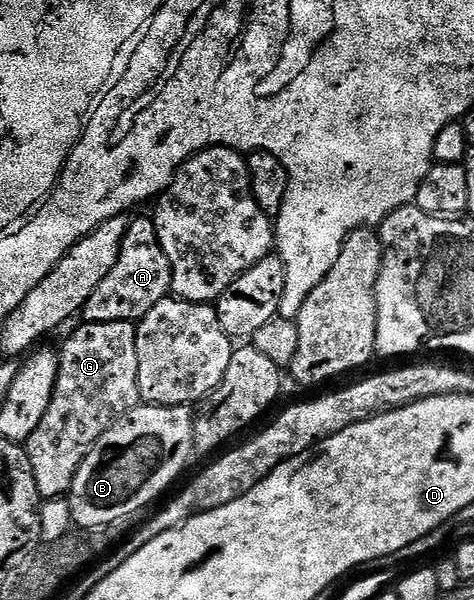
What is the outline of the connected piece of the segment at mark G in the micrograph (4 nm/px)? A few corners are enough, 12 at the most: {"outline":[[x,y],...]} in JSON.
{"outline":[[81,322],[26,444],[41,500],[141,406],[135,322]]}

